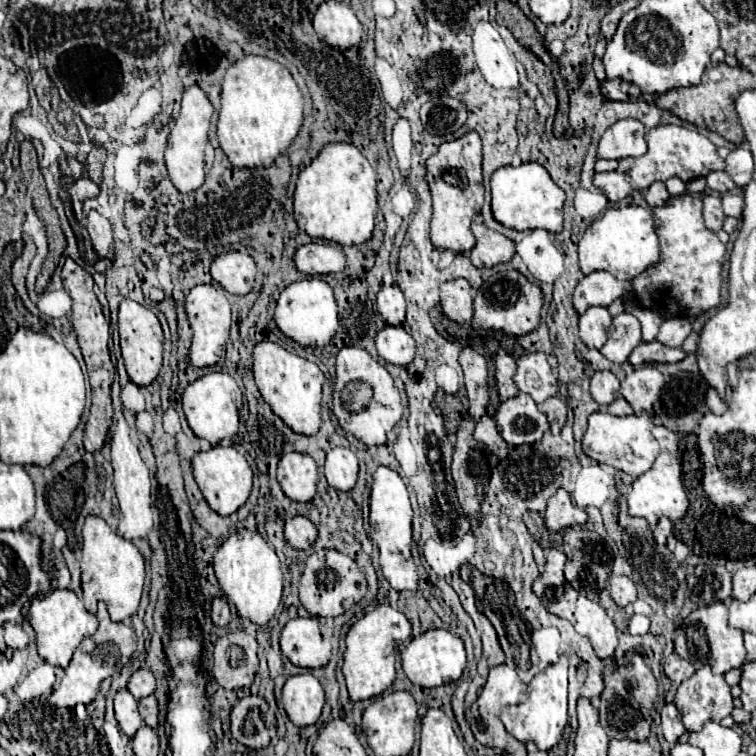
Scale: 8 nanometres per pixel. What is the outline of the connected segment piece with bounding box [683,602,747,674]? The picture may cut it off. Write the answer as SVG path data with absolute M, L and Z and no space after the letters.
M717 602L713 606L697 608L689 614L683 626L701 624L709 642L709 666L715 674L725 674L733 668L739 668L745 662L743 632L727 626L727 606Z

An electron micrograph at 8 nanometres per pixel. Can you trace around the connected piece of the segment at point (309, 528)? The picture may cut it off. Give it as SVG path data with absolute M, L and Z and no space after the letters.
M293 516L285 520L285 540L297 550L307 550L317 540L317 528L307 516Z

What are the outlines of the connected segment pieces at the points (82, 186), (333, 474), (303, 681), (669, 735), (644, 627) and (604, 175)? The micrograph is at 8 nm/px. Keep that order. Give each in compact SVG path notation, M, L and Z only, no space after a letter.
M79 178L69 190L75 217L78 221L83 219L83 202L99 194L99 186L89 178Z
M333 448L327 452L325 460L325 478L329 486L337 490L351 490L357 482L357 456L349 448Z
M311 672L289 676L283 686L281 698L287 716L295 726L315 724L325 704L323 686Z
M667 702L661 710L661 730L667 742L677 742L685 734L681 714L673 702Z
M635 614L629 622L629 632L633 636L637 634L647 634L649 632L649 618L647 616L641 616L641 614Z
M601 172L595 174L595 186L609 198L609 202L617 204L625 200L631 192L631 180L627 174L617 172Z

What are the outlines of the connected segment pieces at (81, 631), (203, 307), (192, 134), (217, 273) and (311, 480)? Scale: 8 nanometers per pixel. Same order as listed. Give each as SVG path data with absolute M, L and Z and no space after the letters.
M53 590L49 594L35 596L33 602L31 602L27 620L37 634L39 656L43 660L47 660L49 664L61 666L61 668L69 666L69 660L71 660L75 648L79 646L79 642L85 636L91 636L97 630L97 624L99 624L95 614L87 612L83 602L71 590Z
M199 284L191 288L191 292L185 298L185 310L193 331L189 358L193 366L205 368L217 364L225 356L225 344L229 340L229 326L231 326L231 306L229 300L221 290L217 290L213 284Z
M199 86L187 88L183 94L183 102L181 102L181 114L175 120L175 126L171 128L169 144L165 148L165 164L169 170L169 178L181 194L197 190L205 180L203 168L205 168L205 146L207 146L211 114L213 114L213 106L209 98L205 96L205 92Z
M223 252L211 262L211 276L231 294L249 294L255 282L255 262L247 252Z
M301 452L283 454L277 466L277 482L283 492L295 502L309 502L315 496L317 464Z

